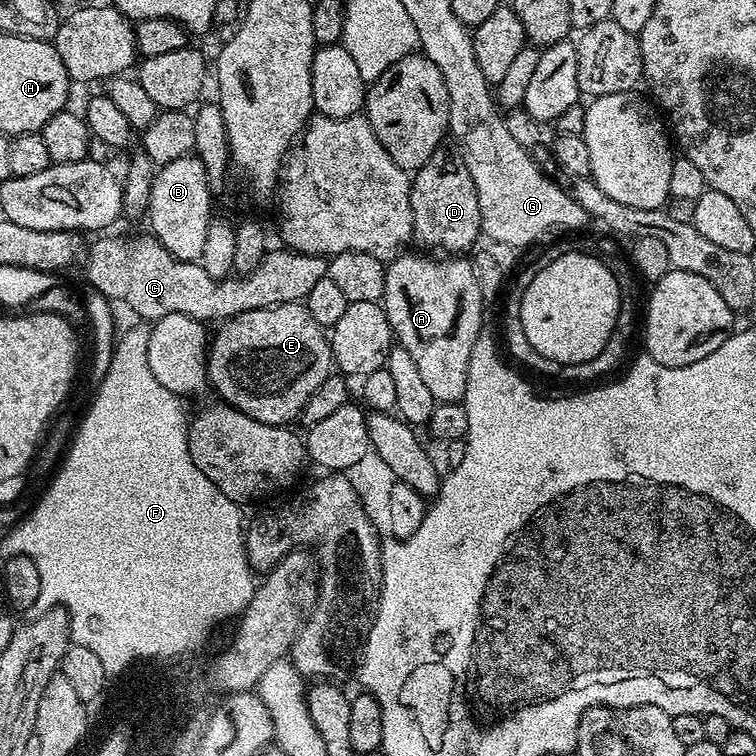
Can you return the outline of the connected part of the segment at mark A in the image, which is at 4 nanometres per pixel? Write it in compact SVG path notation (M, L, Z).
M401 254L387 265L386 290L382 301L384 312L388 315L399 347L404 348L410 358L414 358L414 366L418 366L432 397L441 405L455 404L463 401L466 394L470 354L474 350L480 329L486 324L484 299L476 281L474 264L468 258L431 260L428 256L408 255Z

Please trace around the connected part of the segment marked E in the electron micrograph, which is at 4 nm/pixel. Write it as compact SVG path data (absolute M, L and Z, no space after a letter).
M303 303L295 304L279 304L273 308L259 308L258 310L250 310L243 312L241 316L233 316L223 325L225 327L217 336L213 335L210 340L210 347L207 350L207 369L208 380L211 387L216 387L219 399L224 403L233 406L244 415L248 415L258 422L273 425L291 425L291 420L301 415L304 410L304 403L310 398L310 394L314 394L314 390L318 390L318 386L322 386L322 382L326 382L326 378L330 375L334 368L332 358L332 346L329 337L326 335L325 329L320 327L318 322L314 322L314 318L308 313L307 307Z

